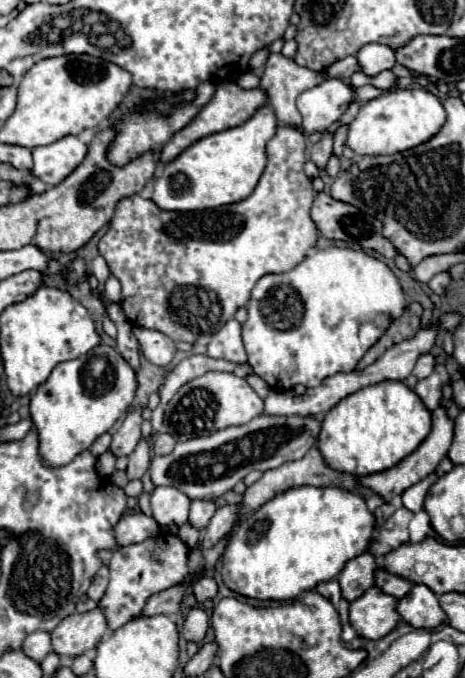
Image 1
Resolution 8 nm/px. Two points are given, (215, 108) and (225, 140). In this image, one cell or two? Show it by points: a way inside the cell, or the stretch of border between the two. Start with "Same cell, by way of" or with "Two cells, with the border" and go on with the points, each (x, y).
Two cells, with the border (174, 159), (184, 149), (187, 149), (201, 138), (243, 125), (250, 117), (253, 117), (253, 114), (256, 114), (256, 111), (262, 105), (267, 104)

